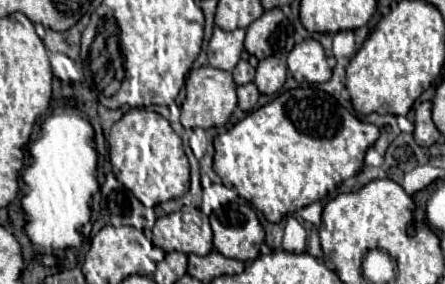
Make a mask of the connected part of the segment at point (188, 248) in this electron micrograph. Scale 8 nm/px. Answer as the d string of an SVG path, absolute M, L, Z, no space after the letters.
M183 206L179 212L161 216L153 226L153 244L165 252L207 256L213 250L209 218L195 206Z

